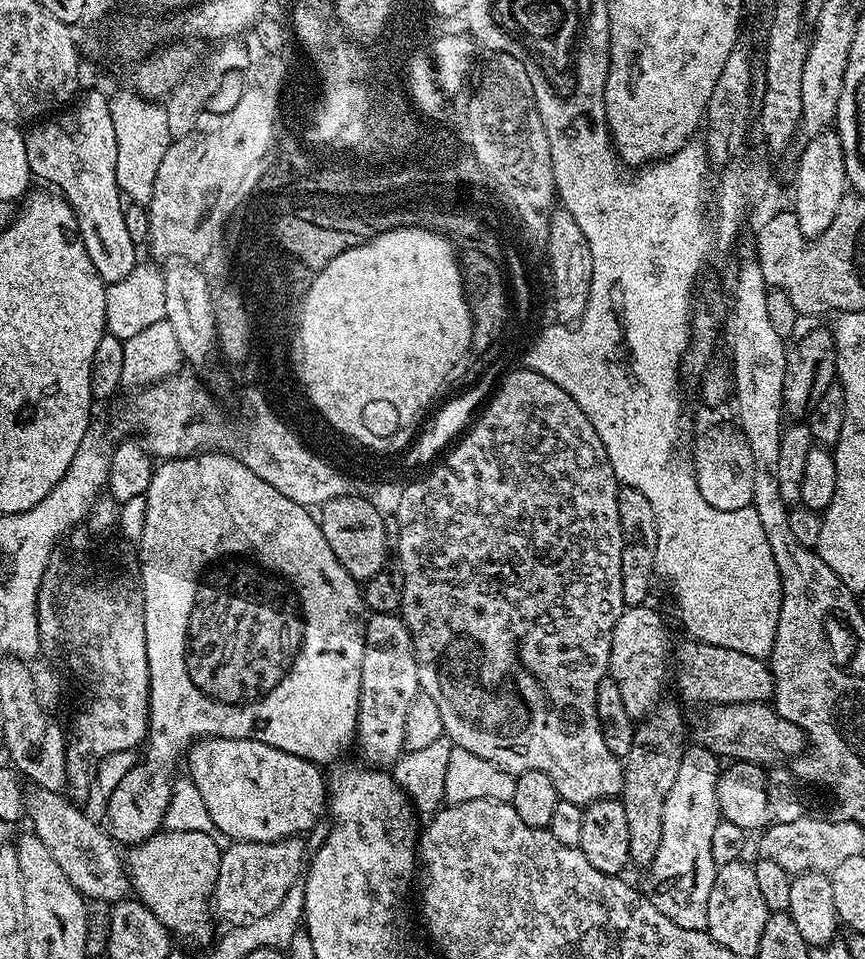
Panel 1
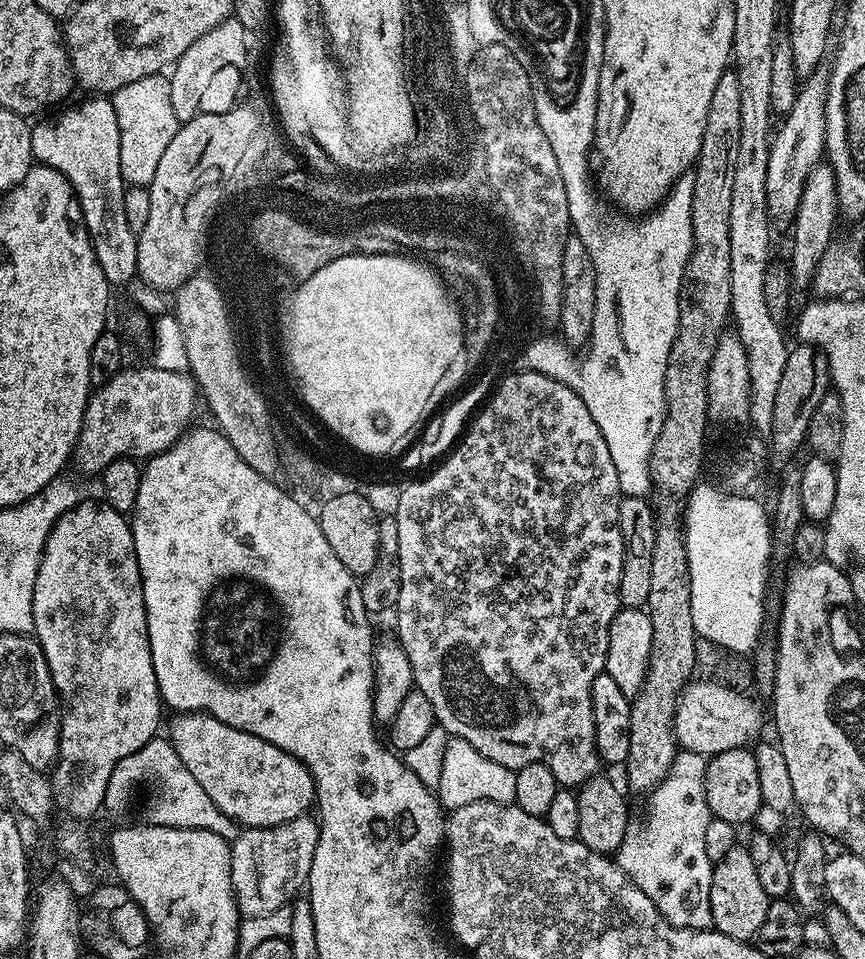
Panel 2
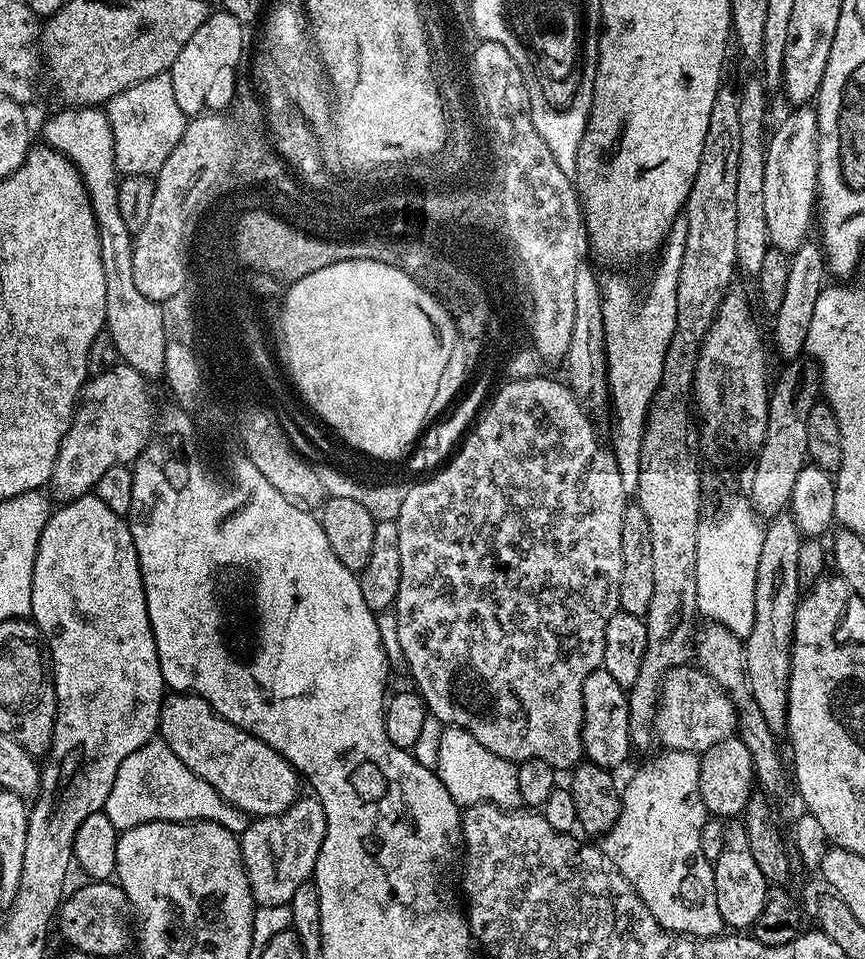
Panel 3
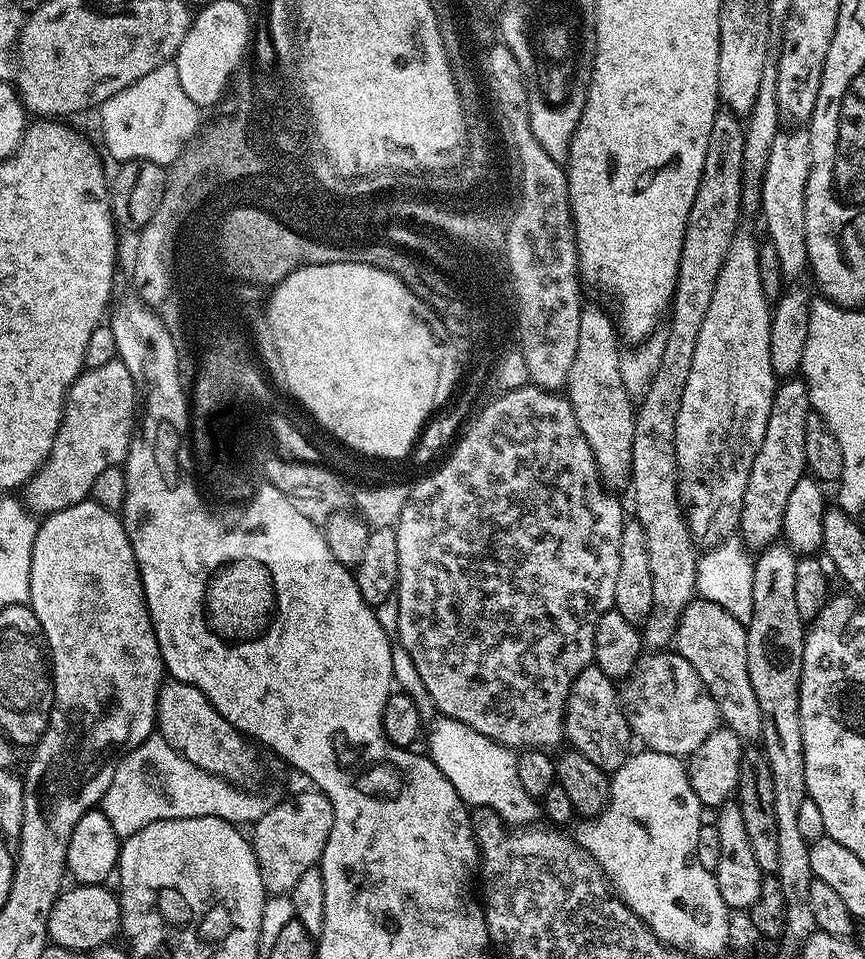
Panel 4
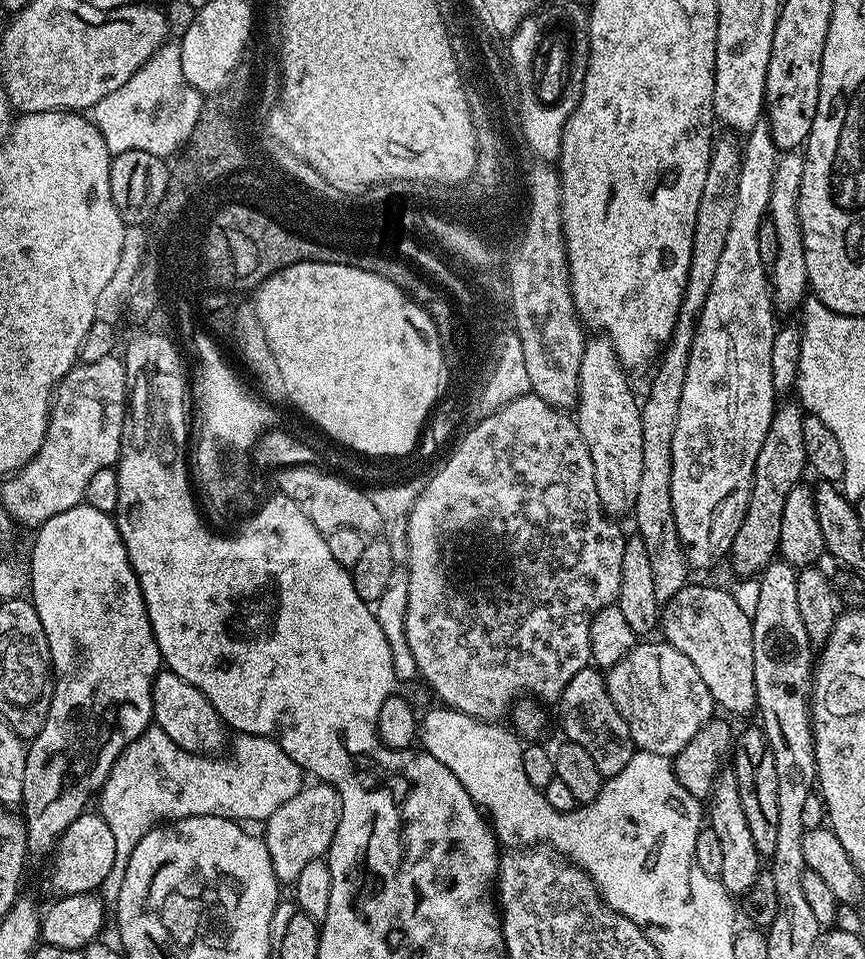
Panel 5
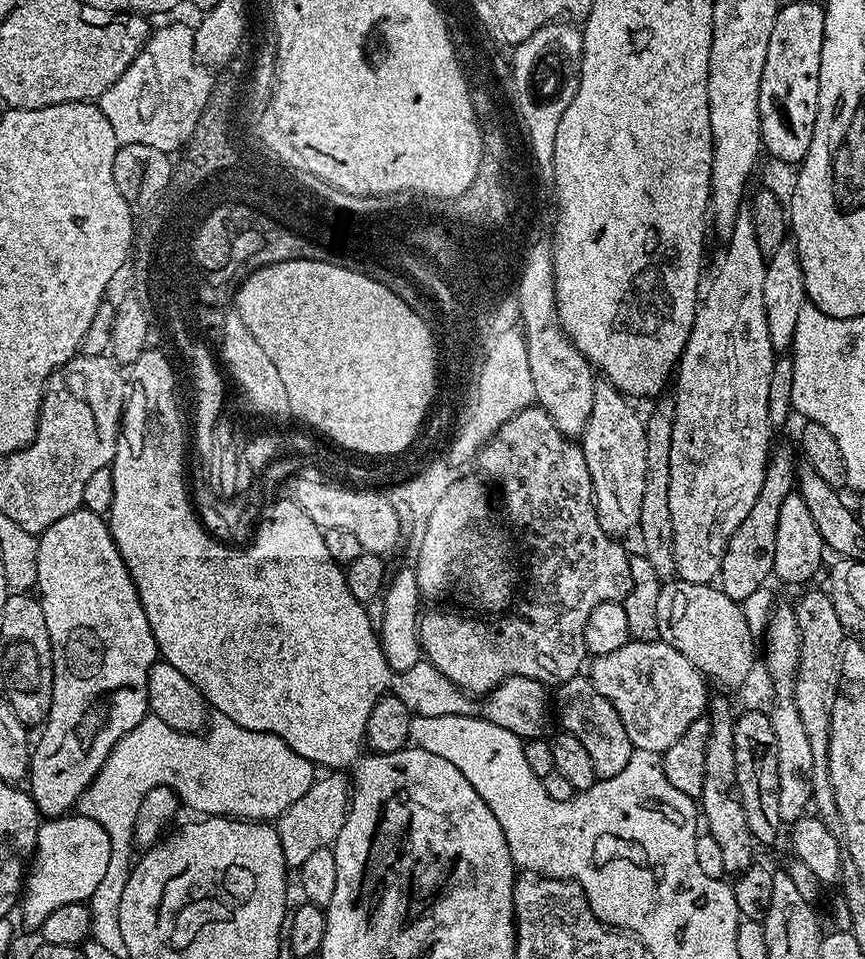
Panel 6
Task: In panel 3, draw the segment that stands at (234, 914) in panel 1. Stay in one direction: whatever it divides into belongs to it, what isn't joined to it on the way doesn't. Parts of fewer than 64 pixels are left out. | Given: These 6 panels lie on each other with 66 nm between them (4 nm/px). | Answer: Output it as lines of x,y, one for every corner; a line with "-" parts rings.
297,798
286,811
277,816
253,819
248,829
239,833
244,873
253,901
261,908
287,905
294,898
294,890
313,879
318,850
322,850
322,838
326,838
326,814
319,800
304,799

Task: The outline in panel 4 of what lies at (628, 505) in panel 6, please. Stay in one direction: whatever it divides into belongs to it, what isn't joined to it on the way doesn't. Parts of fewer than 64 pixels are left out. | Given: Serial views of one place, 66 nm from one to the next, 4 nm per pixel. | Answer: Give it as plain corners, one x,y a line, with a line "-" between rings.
581,307
578,350
574,353
574,366
570,366
566,398
572,404
574,418
596,459
597,473
608,490
617,490
629,483
636,425
634,402
622,382
619,343
613,321
611,324
596,308

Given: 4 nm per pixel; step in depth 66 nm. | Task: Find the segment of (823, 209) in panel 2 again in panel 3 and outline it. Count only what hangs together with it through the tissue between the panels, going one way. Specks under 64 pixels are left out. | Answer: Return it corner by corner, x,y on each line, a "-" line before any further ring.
809,238
798,251
791,253
789,262
789,277
787,279
786,294
783,295
782,306
774,314
776,320
772,324
772,340
770,336
770,344
776,347
776,352
781,356
781,361
798,360
805,355
804,347
806,346
806,330
810,330
810,318
814,315
814,305
818,303
818,294
822,294
822,290
826,286
824,279
829,279
827,263
824,259
823,247
815,239

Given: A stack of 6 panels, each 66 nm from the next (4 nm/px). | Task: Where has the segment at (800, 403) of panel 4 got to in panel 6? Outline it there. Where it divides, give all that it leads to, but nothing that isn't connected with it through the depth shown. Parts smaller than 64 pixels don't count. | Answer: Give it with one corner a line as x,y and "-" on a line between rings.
780,448
769,455
766,474
762,478
762,490
758,490
758,498
754,498
754,506
750,506
750,514
742,518
742,526
734,530
726,546
718,586
730,599
737,602
743,602
753,594
754,590
767,585
773,575
774,538
778,538
778,514
782,511
782,502
786,494
793,492
796,486
798,456
795,451
793,452
788,448

